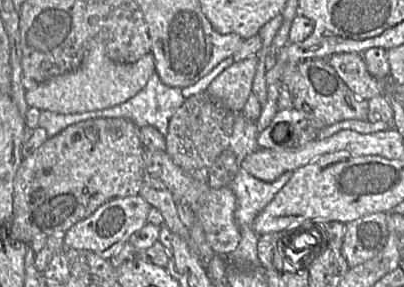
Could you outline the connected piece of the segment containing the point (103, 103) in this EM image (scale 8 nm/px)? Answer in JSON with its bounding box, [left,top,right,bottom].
[25,34,156,114]

